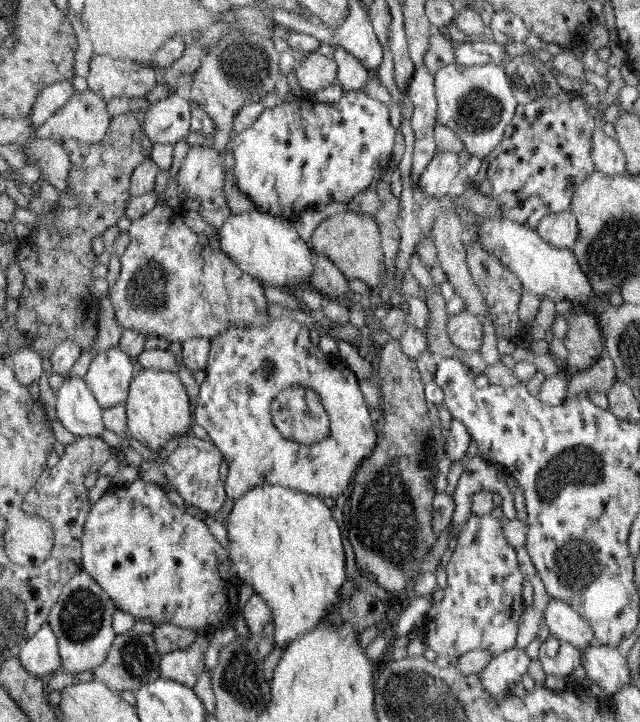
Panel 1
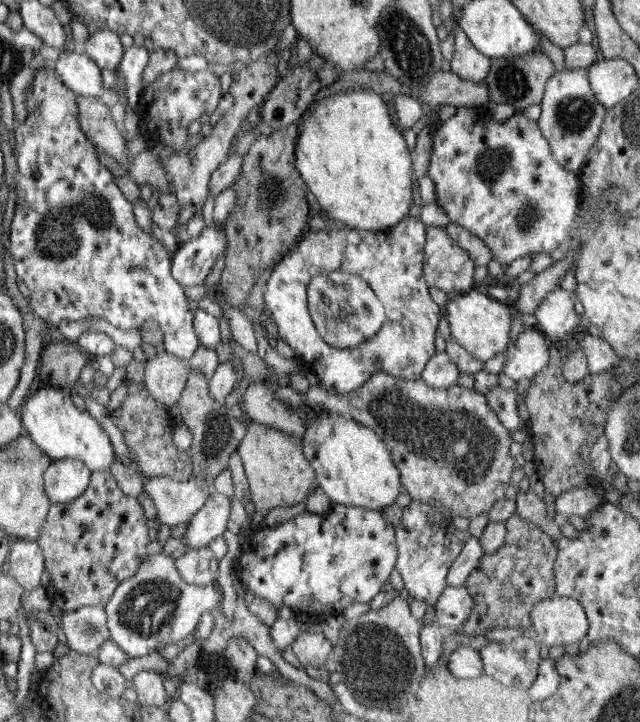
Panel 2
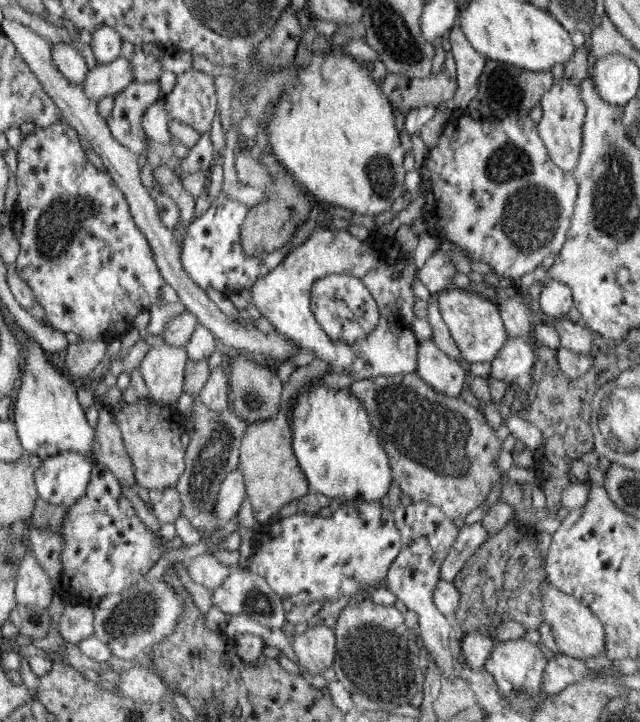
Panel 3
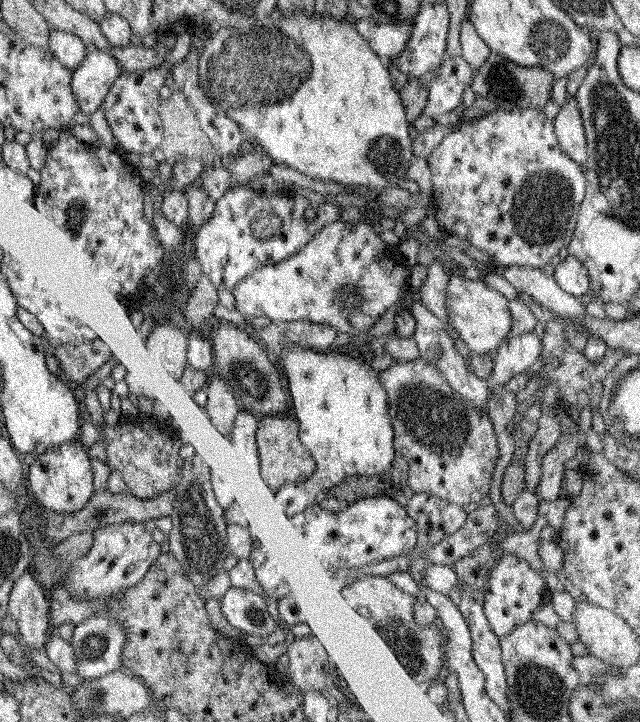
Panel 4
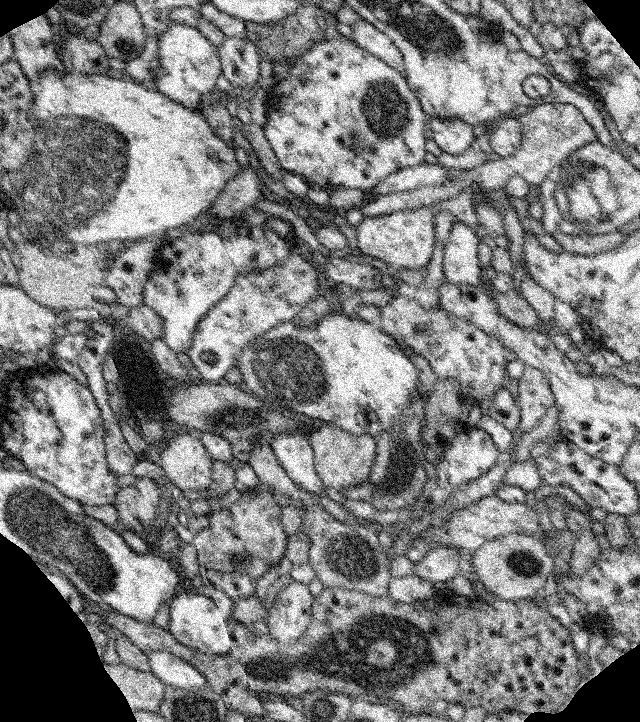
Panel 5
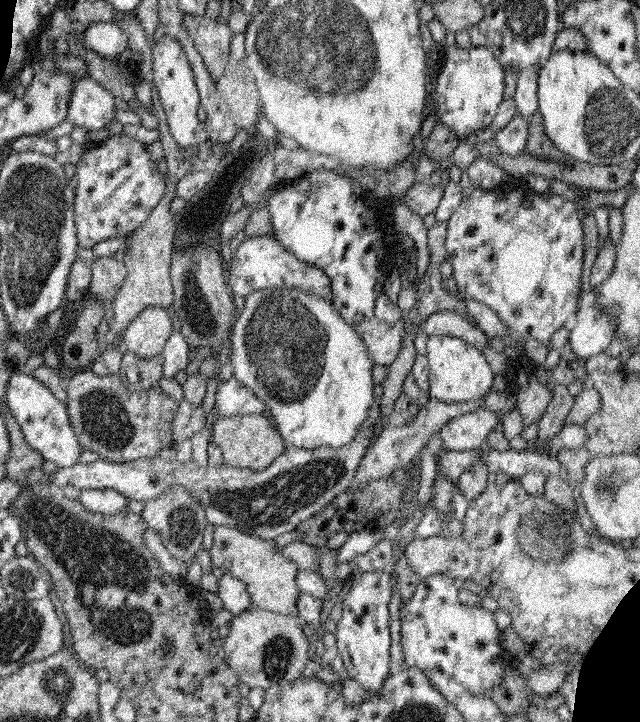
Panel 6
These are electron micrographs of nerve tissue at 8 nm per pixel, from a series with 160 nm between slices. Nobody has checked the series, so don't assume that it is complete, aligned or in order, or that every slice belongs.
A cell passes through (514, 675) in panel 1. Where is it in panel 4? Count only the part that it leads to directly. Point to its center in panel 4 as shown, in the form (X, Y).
(92, 82)

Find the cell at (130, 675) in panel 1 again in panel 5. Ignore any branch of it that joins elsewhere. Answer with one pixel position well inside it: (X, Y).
(300, 31)

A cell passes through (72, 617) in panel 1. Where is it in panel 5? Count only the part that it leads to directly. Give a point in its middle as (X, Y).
(366, 36)

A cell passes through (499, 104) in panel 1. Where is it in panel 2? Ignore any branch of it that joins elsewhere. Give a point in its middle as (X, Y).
(155, 608)

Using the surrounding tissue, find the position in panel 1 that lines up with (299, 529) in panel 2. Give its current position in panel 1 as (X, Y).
(331, 192)

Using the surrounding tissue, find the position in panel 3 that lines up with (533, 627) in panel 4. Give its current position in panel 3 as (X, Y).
(522, 637)

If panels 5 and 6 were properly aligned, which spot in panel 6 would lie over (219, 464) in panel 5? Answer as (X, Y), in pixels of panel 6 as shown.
(171, 351)

